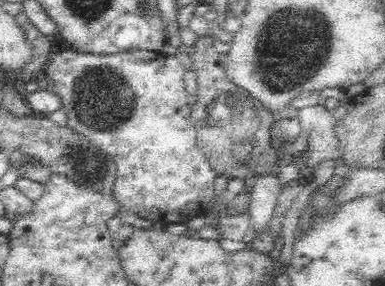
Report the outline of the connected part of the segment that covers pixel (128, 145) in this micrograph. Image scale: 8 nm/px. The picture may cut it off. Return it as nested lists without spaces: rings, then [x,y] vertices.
[[[62,49],[54,51],[47,55],[47,61],[43,66],[42,75],[52,86],[52,90],[56,93],[60,100],[60,108],[66,114],[67,126],[74,129],[77,133],[84,135],[87,141],[102,151],[110,161],[116,166],[116,180],[114,185],[114,200],[118,205],[132,211],[142,217],[142,219],[152,220],[158,219],[165,224],[185,224],[193,217],[205,215],[205,209],[210,200],[214,197],[214,180],[217,174],[213,171],[212,165],[198,145],[198,134],[192,118],[192,105],[190,104],[189,95],[185,89],[184,73],[186,69],[175,55],[169,55],[160,51],[148,51],[146,49],[128,50],[127,52],[118,52],[113,54],[97,54],[96,52],[84,52],[84,50]]]

